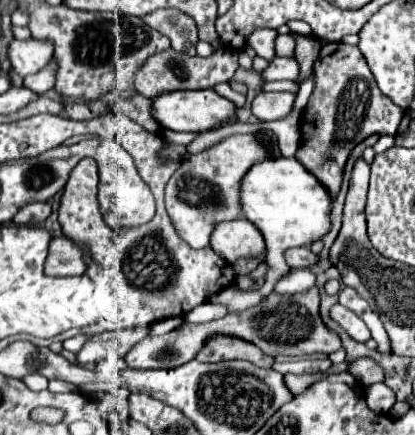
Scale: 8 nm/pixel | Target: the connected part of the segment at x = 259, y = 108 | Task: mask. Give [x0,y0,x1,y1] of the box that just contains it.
[251,93,295,121]

